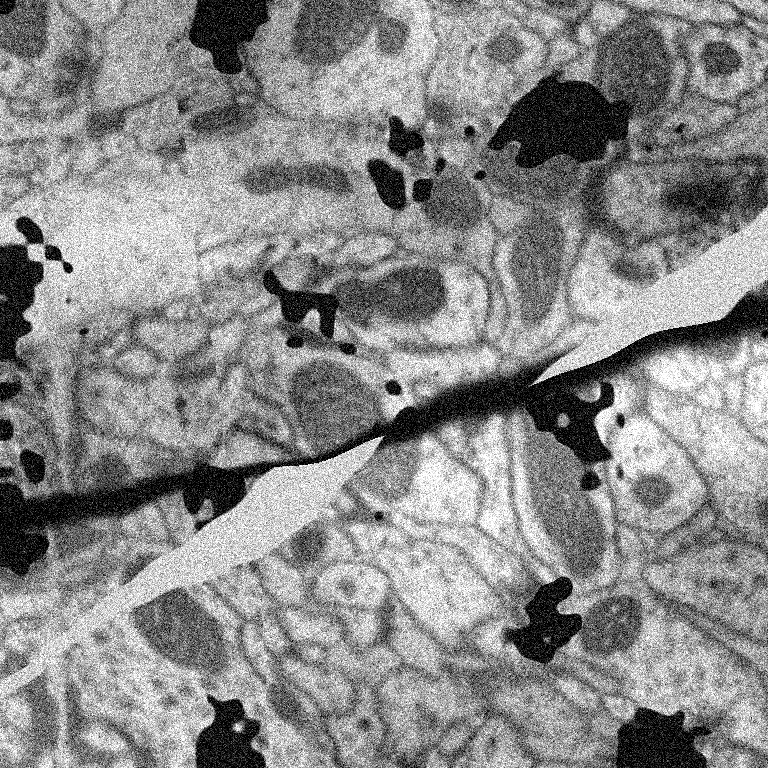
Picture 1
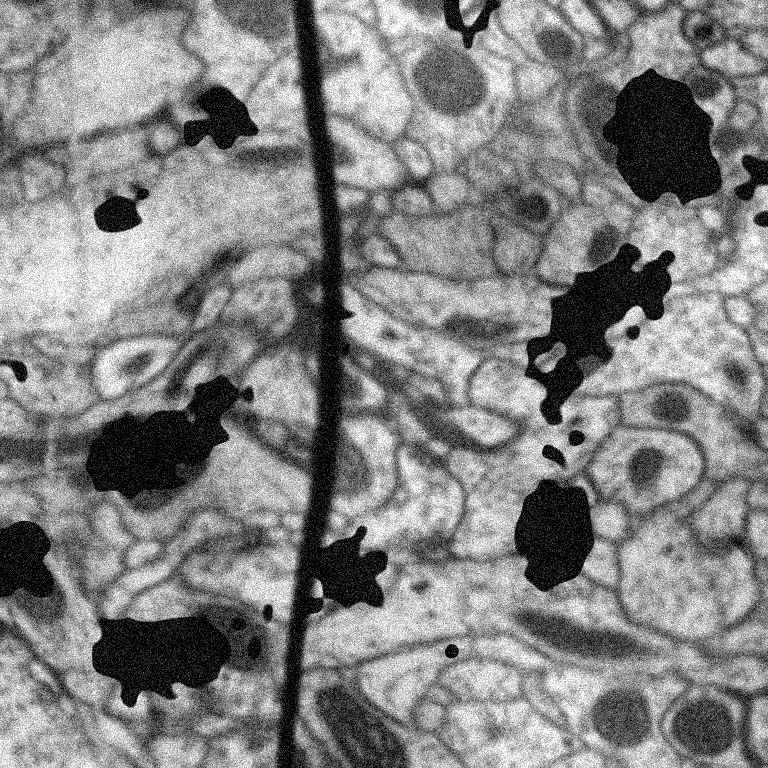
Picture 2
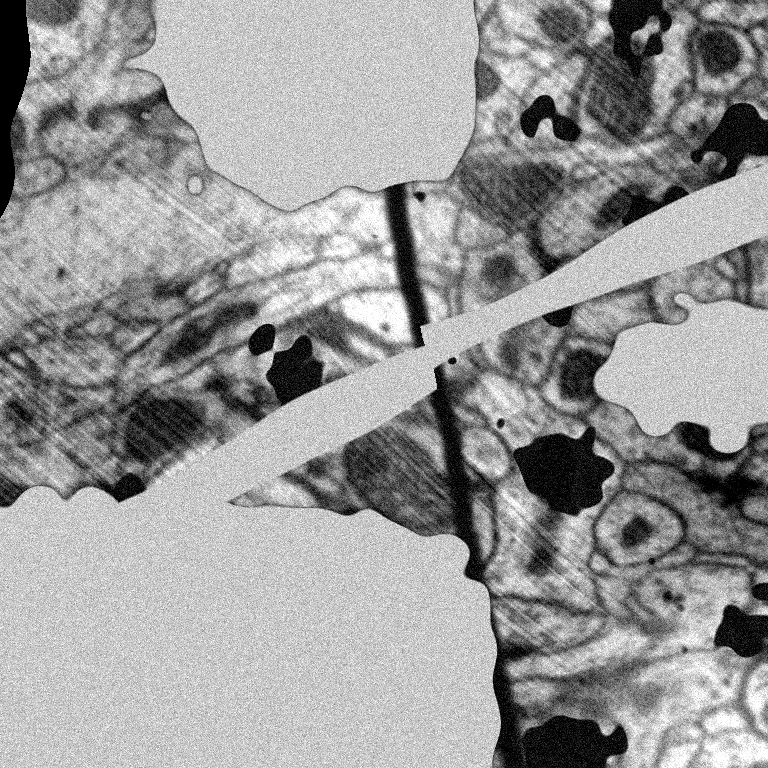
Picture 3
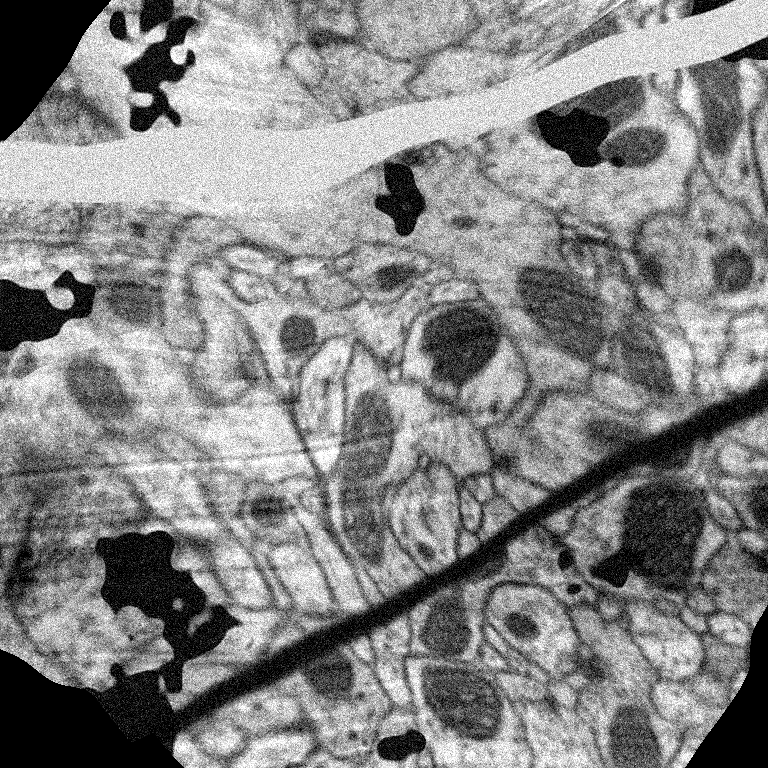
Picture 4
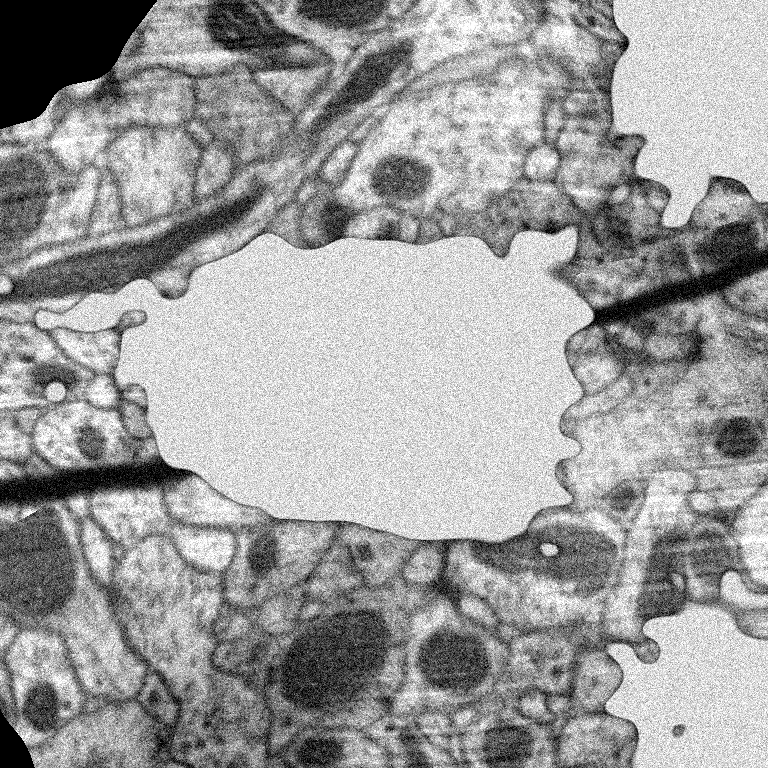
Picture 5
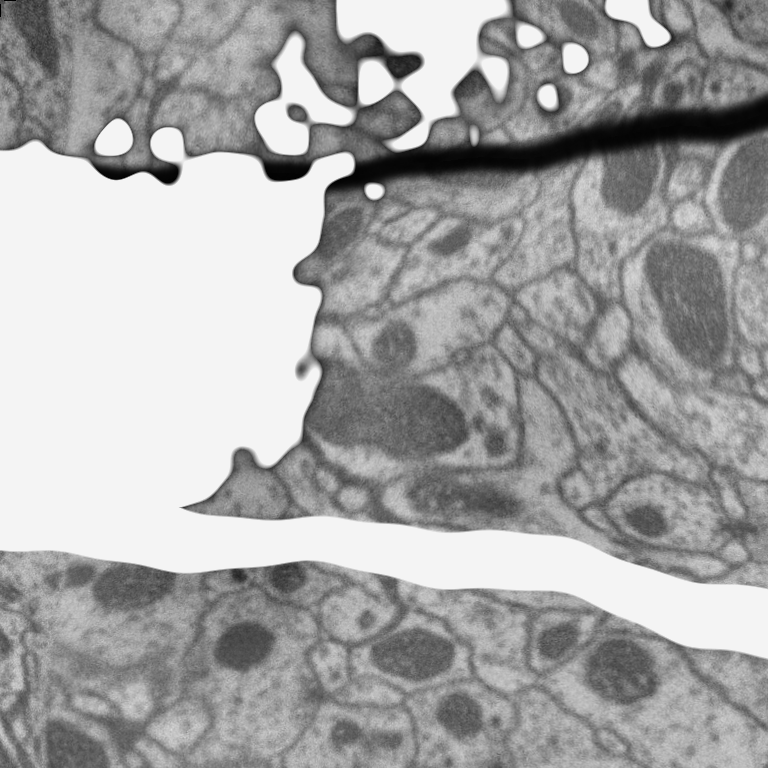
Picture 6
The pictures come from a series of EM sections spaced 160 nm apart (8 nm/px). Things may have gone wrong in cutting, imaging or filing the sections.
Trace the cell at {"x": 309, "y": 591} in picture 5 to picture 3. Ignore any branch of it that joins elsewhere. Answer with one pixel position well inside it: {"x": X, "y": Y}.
{"x": 473, "y": 232}

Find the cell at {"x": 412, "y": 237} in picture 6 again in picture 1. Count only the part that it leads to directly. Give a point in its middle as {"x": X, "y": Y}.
{"x": 367, "y": 249}

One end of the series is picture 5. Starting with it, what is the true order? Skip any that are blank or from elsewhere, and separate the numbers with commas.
5, 2, 3, 1, 4, 6

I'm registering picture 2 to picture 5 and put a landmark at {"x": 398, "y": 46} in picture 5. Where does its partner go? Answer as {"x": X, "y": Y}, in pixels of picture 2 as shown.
{"x": 279, "y": 678}

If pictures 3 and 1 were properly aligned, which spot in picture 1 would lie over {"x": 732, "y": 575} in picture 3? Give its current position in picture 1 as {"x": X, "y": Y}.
{"x": 756, "y": 546}

